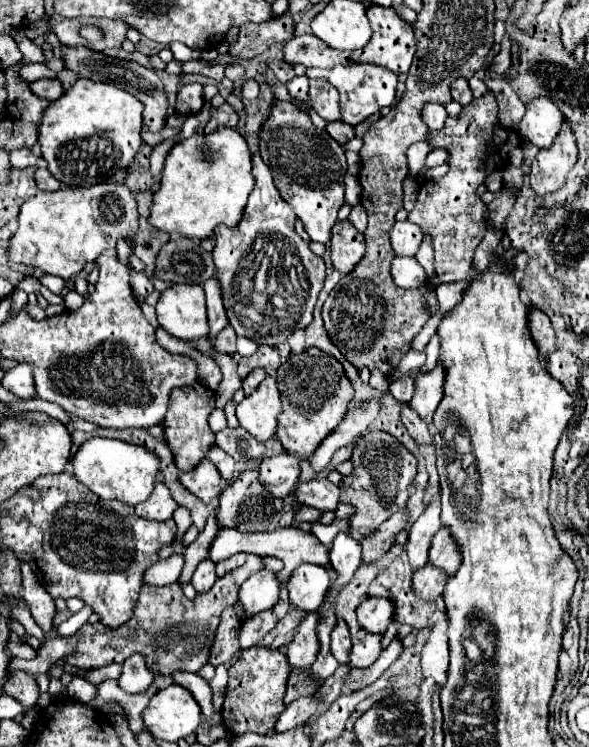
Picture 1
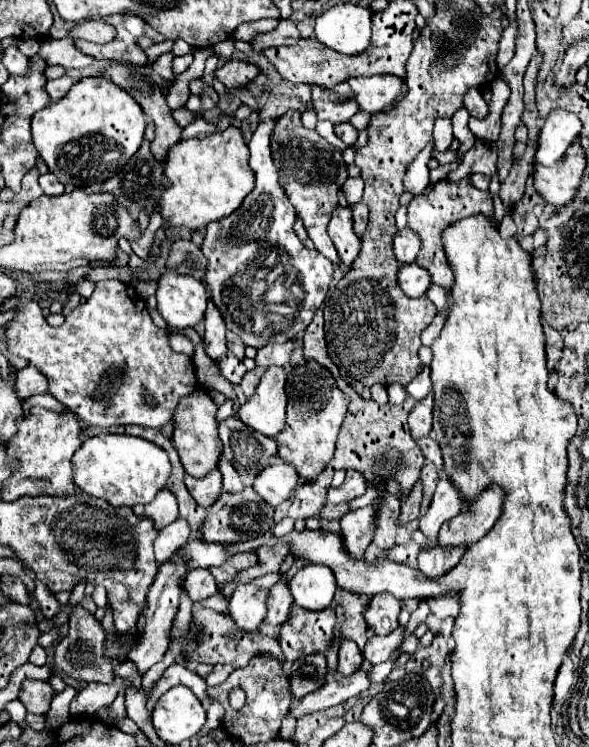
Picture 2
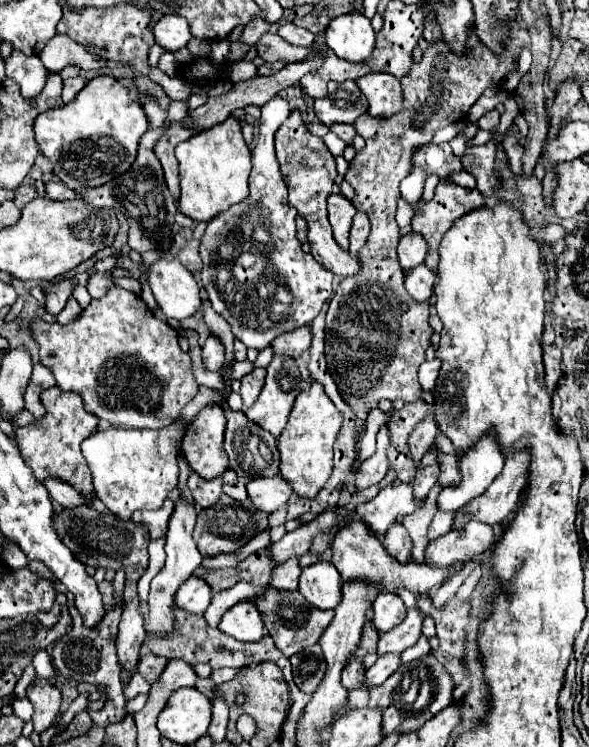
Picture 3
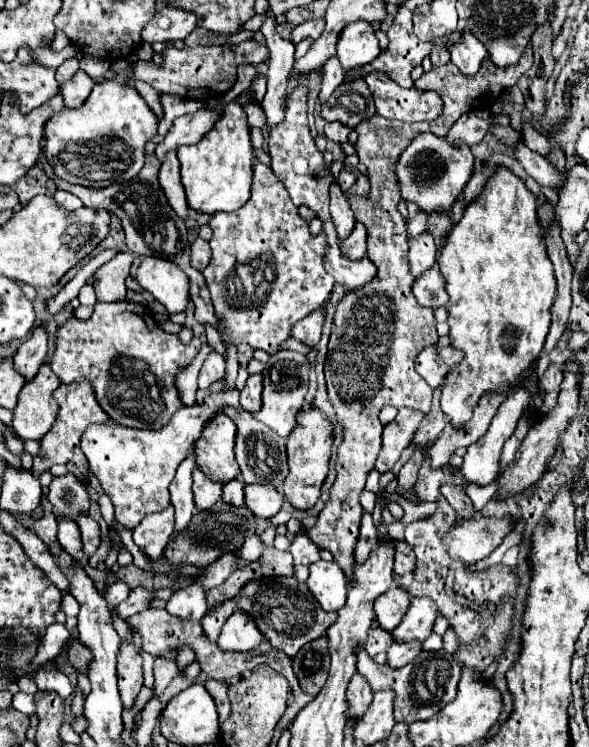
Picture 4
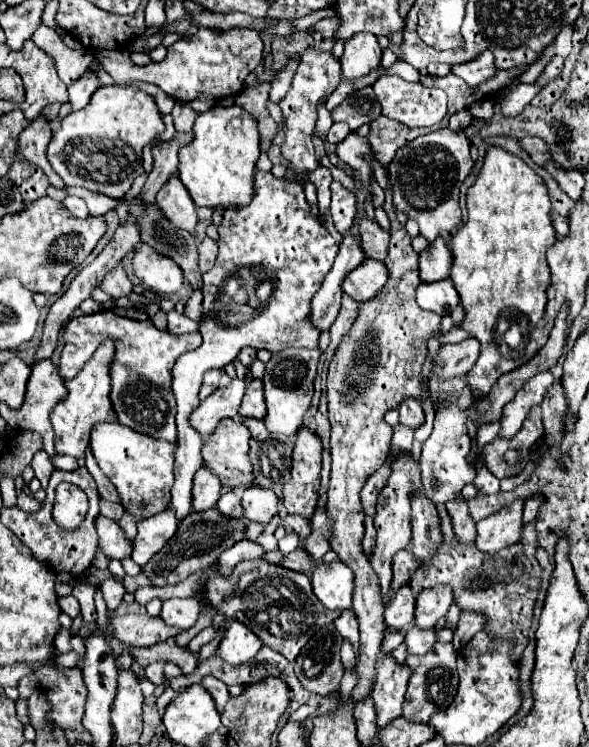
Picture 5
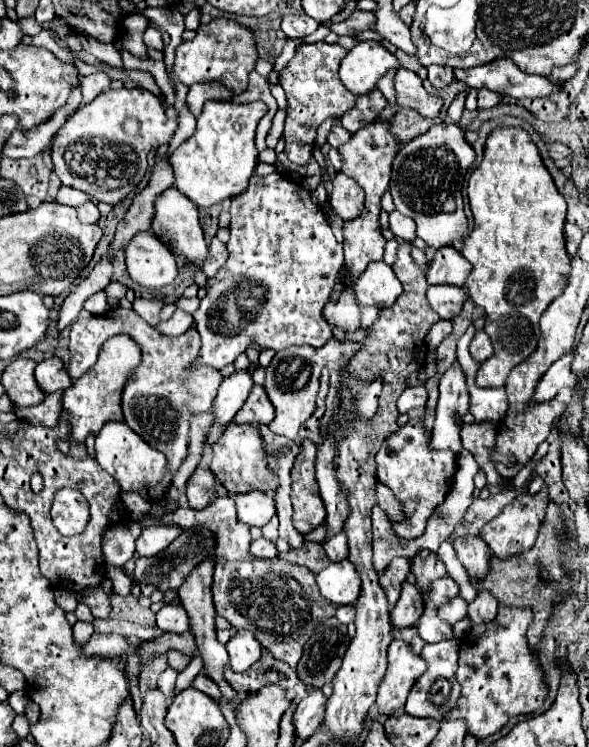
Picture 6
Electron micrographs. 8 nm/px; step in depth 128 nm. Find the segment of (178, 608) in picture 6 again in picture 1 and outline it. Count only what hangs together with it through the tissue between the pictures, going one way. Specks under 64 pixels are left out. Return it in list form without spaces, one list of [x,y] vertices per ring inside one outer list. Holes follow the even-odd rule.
[[[202,560],[192,576],[192,586],[196,588],[198,594],[206,592],[208,588],[212,588],[212,584],[216,582],[216,570],[214,564],[210,560]]]

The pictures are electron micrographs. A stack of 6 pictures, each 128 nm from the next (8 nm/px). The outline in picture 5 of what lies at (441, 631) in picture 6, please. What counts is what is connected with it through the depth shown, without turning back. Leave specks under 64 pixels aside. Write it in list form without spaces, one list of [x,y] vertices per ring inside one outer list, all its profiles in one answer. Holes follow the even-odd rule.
[[[408,628],[404,636],[404,646],[408,654],[426,654],[436,642],[436,630],[432,632],[420,632],[420,628]]]

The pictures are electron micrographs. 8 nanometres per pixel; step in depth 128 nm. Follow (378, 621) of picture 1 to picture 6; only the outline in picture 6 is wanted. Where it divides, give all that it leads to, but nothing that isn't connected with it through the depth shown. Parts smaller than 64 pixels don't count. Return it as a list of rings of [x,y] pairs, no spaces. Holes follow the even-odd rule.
[[[404,582],[402,584],[402,592],[400,592],[400,600],[396,602],[396,606],[390,612],[390,622],[396,628],[406,628],[406,626],[414,626],[418,622],[418,618],[424,612],[424,600],[422,600],[422,592],[410,584]]]

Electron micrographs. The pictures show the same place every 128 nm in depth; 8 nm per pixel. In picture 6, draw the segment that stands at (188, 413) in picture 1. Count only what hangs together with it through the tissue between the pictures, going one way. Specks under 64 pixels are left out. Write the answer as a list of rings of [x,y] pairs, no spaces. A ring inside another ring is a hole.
[[[228,424],[222,432],[222,436],[212,444],[212,474],[218,478],[218,482],[232,494],[242,492],[268,492],[274,494],[276,490],[276,476],[268,472],[268,466],[264,464],[264,440],[256,426],[250,424]]]

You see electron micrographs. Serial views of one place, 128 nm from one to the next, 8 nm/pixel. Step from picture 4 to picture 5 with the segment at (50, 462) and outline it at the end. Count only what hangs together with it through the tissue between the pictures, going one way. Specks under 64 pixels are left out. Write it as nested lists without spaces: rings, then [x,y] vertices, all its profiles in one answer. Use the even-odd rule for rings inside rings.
[[[112,342],[102,344],[94,352],[94,356],[86,362],[82,372],[74,380],[64,382],[64,386],[68,390],[68,396],[52,412],[54,450],[56,450],[58,456],[68,454],[68,456],[74,456],[74,458],[84,458],[84,452],[88,448],[88,436],[90,436],[92,424],[96,424],[96,422],[114,422],[116,420],[116,414],[112,412],[112,404],[108,400],[108,388],[110,388],[108,366],[112,364],[112,356],[114,356]]]

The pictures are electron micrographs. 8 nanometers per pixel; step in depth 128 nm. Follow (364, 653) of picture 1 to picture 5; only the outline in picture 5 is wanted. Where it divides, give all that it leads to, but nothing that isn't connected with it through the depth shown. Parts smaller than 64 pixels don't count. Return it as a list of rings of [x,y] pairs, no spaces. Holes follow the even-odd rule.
[[[440,586],[440,588],[430,588],[422,590],[416,598],[416,614],[414,614],[414,624],[422,630],[434,628],[436,622],[446,616],[448,608],[452,604],[452,588]]]

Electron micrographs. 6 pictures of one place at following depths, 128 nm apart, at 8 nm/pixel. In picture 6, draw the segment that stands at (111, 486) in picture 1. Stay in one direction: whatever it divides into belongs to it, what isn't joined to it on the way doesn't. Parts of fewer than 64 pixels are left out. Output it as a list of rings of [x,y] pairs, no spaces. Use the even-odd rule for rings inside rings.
[[[246,370],[234,372],[218,388],[218,396],[214,398],[212,404],[212,414],[214,414],[214,424],[218,426],[228,426],[236,412],[242,408],[244,400],[248,398],[248,392],[252,390],[254,382],[252,376]],[[108,422],[96,434],[96,460],[108,474],[114,476],[122,492],[138,492],[150,504],[162,500],[172,486],[166,456],[156,448],[150,448],[150,444],[146,444],[124,422]]]

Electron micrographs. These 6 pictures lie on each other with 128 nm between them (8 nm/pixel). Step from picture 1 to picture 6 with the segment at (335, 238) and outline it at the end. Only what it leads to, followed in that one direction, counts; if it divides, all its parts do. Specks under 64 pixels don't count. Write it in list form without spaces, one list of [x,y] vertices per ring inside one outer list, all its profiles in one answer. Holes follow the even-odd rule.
[[[340,172],[332,182],[330,206],[342,220],[352,220],[364,208],[364,190]]]

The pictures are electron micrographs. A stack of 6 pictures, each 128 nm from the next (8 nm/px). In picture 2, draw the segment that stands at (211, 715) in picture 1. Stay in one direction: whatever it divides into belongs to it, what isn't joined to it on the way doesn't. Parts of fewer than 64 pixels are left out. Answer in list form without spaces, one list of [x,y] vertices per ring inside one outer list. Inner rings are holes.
[[[172,664],[170,668],[166,668],[164,676],[156,682],[156,686],[154,686],[154,690],[152,690],[152,698],[150,698],[148,704],[146,704],[148,712],[152,712],[152,706],[156,706],[154,702],[160,698],[160,694],[164,694],[166,690],[170,690],[170,688],[176,686],[176,684],[188,686],[188,688],[200,698],[202,704],[208,704],[208,702],[210,702],[210,696],[208,696],[208,692],[206,692],[206,688],[208,688],[208,686],[206,686],[206,680],[200,678],[196,672],[188,670],[184,664]]]

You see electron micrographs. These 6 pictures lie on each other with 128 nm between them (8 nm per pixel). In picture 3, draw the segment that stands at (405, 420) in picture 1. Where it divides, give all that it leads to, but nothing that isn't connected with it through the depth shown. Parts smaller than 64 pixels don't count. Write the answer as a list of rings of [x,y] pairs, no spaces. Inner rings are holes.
[[[436,452],[436,456],[438,456],[438,464],[440,464],[440,476],[438,476],[440,486],[456,484],[456,480],[458,480],[458,458],[454,454],[444,454],[444,452]]]

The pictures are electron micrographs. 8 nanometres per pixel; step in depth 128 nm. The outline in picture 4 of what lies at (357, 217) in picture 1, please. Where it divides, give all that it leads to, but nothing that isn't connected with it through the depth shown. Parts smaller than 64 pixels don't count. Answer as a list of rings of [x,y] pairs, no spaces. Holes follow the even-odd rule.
[[[356,222],[352,234],[346,240],[340,240],[340,244],[350,260],[360,260],[366,254],[366,226],[362,222]]]

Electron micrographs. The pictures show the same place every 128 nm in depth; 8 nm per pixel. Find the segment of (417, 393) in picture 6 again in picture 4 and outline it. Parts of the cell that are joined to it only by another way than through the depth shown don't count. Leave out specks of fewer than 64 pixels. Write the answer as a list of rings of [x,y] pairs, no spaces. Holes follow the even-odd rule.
[[[401,408],[398,410],[398,416],[390,424],[384,426],[382,450],[376,458],[374,470],[384,474],[394,466],[394,462],[400,458],[402,450],[410,444],[416,428],[420,424],[420,416],[422,416],[422,412],[418,412],[418,410]]]

